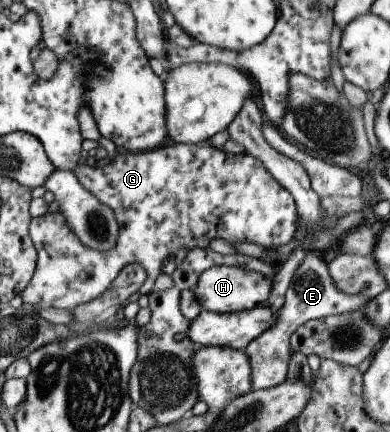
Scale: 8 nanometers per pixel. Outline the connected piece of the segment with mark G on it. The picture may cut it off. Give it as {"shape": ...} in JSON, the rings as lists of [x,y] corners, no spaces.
{"shape":[[[203,141],[201,143],[193,144],[173,144],[168,142],[163,147],[157,147],[157,149],[151,149],[151,151],[139,152],[139,153],[129,153],[125,151],[118,151],[114,159],[107,160],[104,164],[96,165],[92,161],[83,162],[81,161],[73,173],[77,176],[77,179],[81,182],[81,185],[91,192],[91,195],[107,205],[111,211],[113,211],[115,219],[117,220],[119,226],[119,235],[117,237],[117,243],[115,247],[111,247],[109,251],[98,251],[83,245],[77,236],[73,235],[71,227],[67,225],[65,217],[61,215],[61,211],[54,213],[45,213],[43,217],[32,218],[30,223],[30,234],[33,240],[35,249],[38,253],[37,258],[37,269],[31,281],[27,284],[27,287],[20,293],[22,297],[22,303],[24,307],[31,309],[35,312],[40,312],[45,309],[55,308],[55,309],[75,309],[78,305],[93,301],[97,297],[101,297],[103,293],[107,291],[109,287],[114,286],[115,279],[119,275],[126,265],[129,264],[139,264],[143,266],[146,271],[146,279],[143,282],[141,293],[150,294],[153,289],[153,285],[157,277],[162,273],[161,268],[163,262],[168,257],[175,256],[178,250],[184,249],[186,253],[189,253],[191,249],[207,249],[209,248],[210,242],[213,239],[224,239],[229,241],[232,245],[237,245],[237,243],[248,243],[260,245],[264,248],[274,248],[275,246],[285,245],[295,238],[295,231],[297,230],[297,219],[299,219],[298,212],[296,211],[296,205],[294,204],[294,197],[285,189],[278,181],[265,169],[265,165],[262,165],[259,159],[255,159],[253,155],[247,153],[242,154],[227,154],[223,146],[222,147],[211,147],[209,141]]]}

